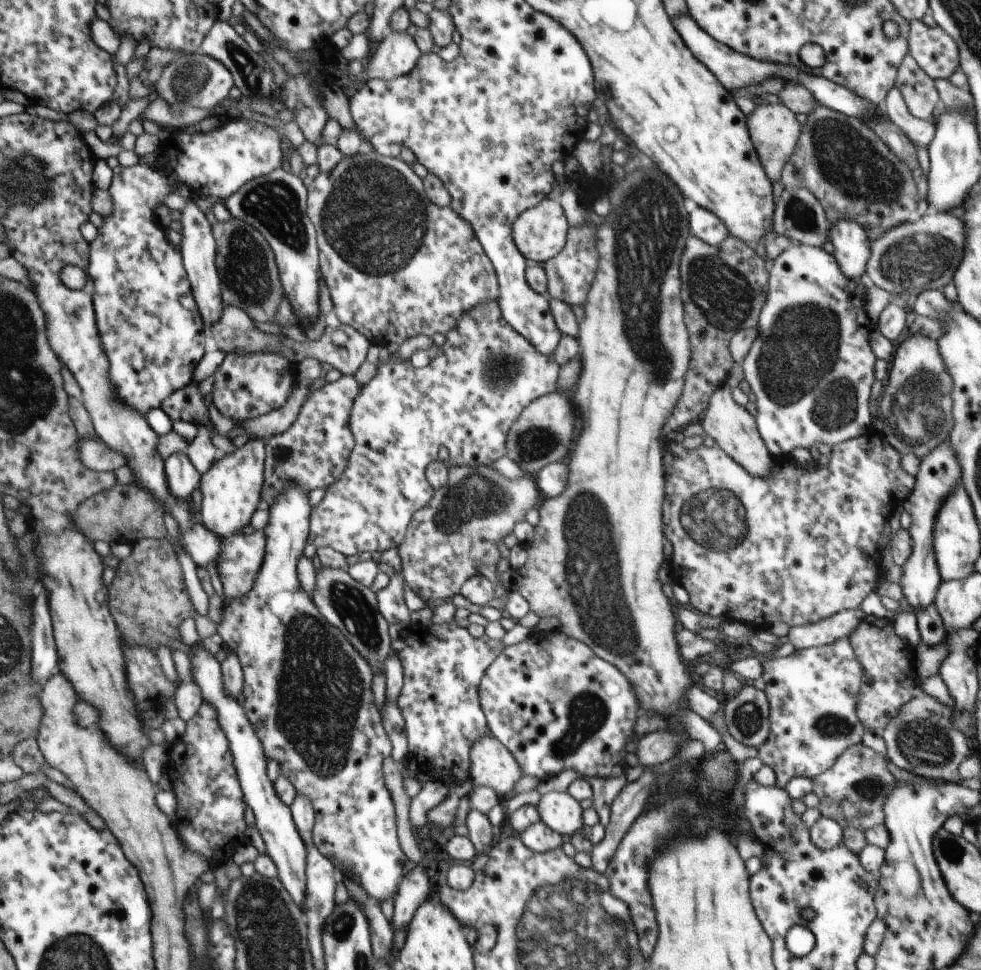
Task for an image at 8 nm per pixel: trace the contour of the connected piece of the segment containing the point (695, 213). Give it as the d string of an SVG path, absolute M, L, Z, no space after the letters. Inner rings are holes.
M694 205L688 216L689 232L710 245L718 246L730 235L724 222L701 206Z

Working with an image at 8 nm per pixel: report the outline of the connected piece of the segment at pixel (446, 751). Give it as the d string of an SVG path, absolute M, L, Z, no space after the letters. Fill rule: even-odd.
M456 620L450 624L411 624L404 638L404 648L396 651L402 660L404 682L397 704L404 716L404 728L408 738L409 754L406 758L416 760L419 770L430 780L442 782L444 786L471 778L471 750L482 736L491 734L485 712L482 710L478 687L490 664L498 658L505 647L500 639L487 635L474 637L468 629Z

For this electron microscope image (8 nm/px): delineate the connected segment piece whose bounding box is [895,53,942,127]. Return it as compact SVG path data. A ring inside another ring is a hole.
M910 53L898 68L895 86L902 92L910 114L918 120L930 120L936 127L938 120L933 112L936 106L942 105L934 81L918 66Z

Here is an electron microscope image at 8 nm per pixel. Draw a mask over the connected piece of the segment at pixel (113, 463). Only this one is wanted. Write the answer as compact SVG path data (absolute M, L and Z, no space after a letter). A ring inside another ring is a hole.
M98 436L80 438L80 455L91 469L100 472L116 472L126 466L126 458L120 452L110 450Z

